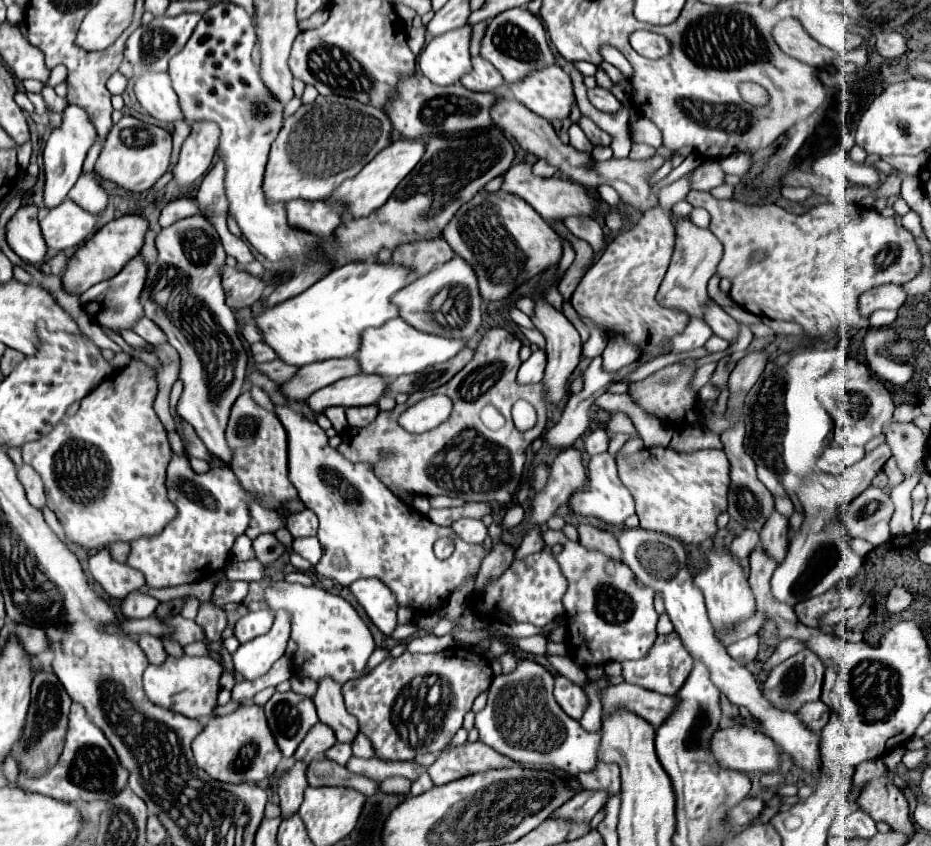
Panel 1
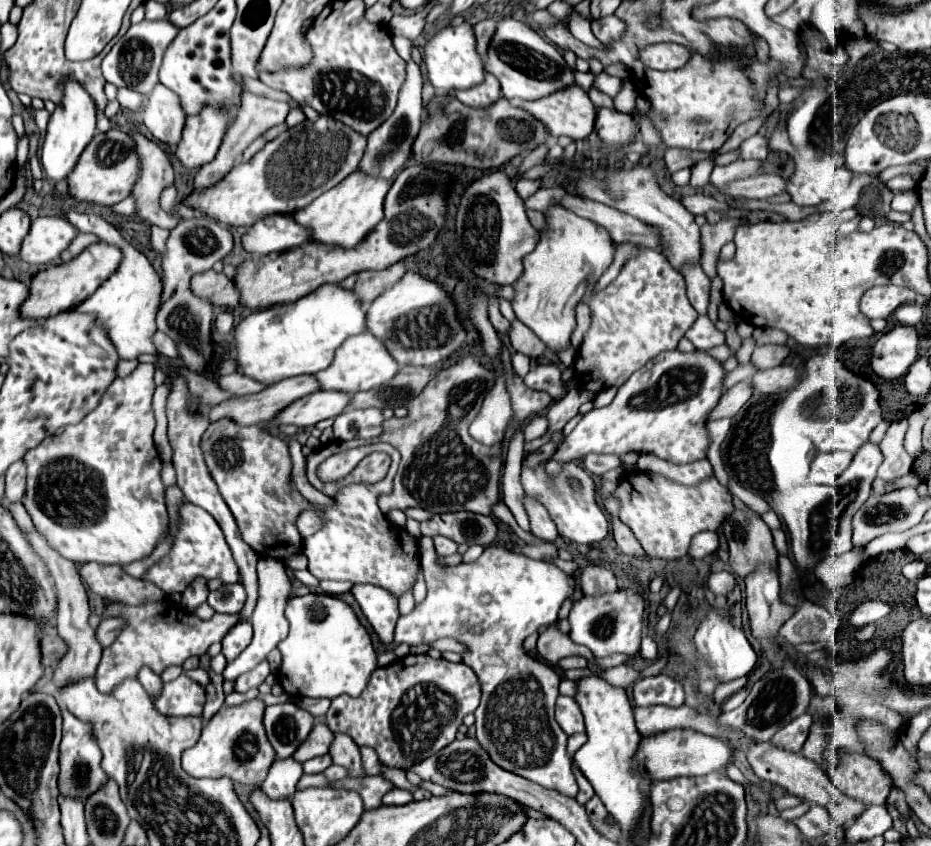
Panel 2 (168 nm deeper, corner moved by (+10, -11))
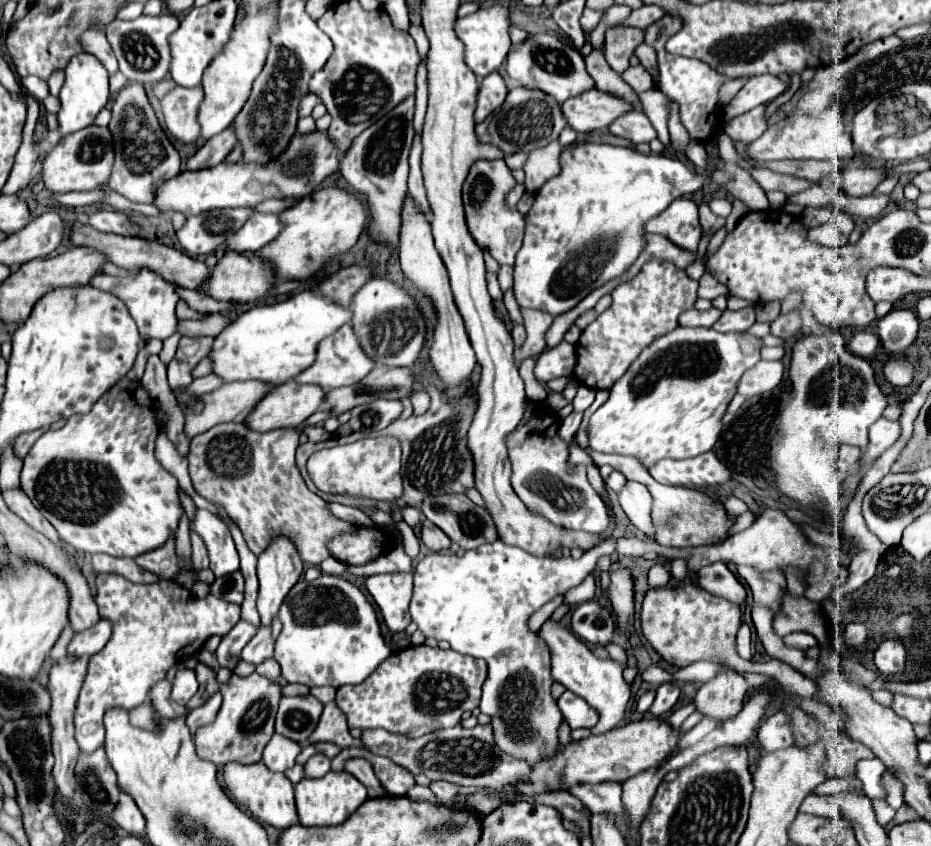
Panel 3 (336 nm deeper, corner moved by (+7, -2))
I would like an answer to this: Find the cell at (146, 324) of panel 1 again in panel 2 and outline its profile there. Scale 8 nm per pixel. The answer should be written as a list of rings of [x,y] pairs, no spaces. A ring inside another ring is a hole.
[[[156,332],[152,340],[154,340],[154,346],[156,346],[160,356],[166,356],[166,358],[176,358],[178,356],[174,342],[168,336],[162,336],[162,332]]]

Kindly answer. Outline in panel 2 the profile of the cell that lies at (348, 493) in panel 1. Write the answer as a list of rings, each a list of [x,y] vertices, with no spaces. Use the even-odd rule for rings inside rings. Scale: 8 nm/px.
[[[382,482],[376,484],[348,484],[332,496],[330,506],[310,502],[310,510],[322,514],[322,528],[304,540],[304,554],[308,556],[308,570],[318,580],[340,580],[340,582],[368,582],[388,590],[392,596],[402,598],[418,580],[422,572],[418,540],[412,538],[406,528],[388,524],[386,516],[378,508],[378,490]]]

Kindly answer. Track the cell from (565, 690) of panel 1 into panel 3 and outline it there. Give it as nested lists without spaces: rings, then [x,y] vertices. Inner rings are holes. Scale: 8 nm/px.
[[[565,691],[559,701],[557,701],[563,717],[569,721],[571,729],[579,729],[579,727],[595,727],[599,721],[599,715],[593,707],[589,707],[589,703],[585,703],[585,699],[573,695],[571,691]]]

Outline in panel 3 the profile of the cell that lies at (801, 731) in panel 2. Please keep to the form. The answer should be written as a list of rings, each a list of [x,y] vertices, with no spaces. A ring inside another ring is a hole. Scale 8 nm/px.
[[[777,711],[775,715],[763,719],[761,727],[761,747],[765,751],[777,751],[793,745],[793,733],[789,727],[789,717],[783,711]]]

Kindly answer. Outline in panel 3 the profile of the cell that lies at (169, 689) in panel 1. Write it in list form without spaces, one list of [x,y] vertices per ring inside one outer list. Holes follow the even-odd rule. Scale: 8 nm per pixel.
[[[181,669],[177,671],[175,679],[173,679],[173,689],[171,689],[171,699],[175,703],[187,703],[199,689],[197,677],[193,669]]]

